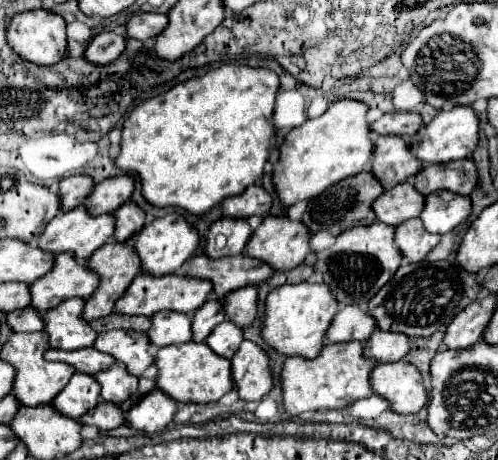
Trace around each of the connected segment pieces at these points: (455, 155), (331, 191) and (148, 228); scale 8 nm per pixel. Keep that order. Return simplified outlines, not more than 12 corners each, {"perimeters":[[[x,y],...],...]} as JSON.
{"perimeters":[[[467,105],[441,111],[413,139],[423,163],[471,157],[479,117]],[[371,171],[311,199],[303,223],[341,235],[377,221],[383,185]],[[183,215],[145,225],[135,239],[143,271],[169,275],[199,247]]]}

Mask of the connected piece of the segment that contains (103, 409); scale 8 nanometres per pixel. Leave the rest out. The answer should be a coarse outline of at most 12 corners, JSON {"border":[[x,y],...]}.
{"border":[[101,401],[81,417],[83,425],[101,431],[125,423],[125,411],[115,403]]}

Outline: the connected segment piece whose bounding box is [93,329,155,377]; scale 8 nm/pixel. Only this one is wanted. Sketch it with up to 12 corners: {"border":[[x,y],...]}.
{"border":[[99,333],[93,347],[137,377],[155,361],[147,333]]}

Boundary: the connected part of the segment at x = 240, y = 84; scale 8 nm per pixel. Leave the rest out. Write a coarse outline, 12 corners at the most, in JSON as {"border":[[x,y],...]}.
{"border":[[225,63],[139,103],[125,173],[205,215],[271,157],[279,77]]}

